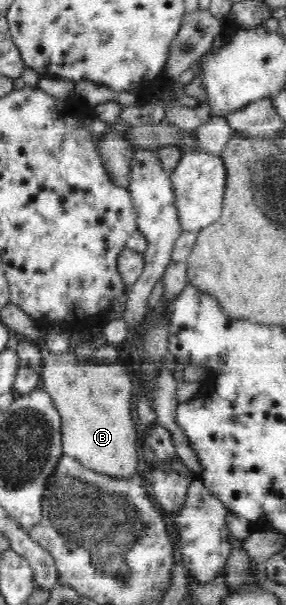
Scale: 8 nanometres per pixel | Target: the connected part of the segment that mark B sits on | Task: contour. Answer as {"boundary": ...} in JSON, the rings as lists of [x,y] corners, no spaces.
{"boundary":[[[46,349],[41,351],[42,359],[43,359],[43,369],[41,371],[42,375],[42,387],[45,388],[46,392],[61,417],[61,434],[62,434],[62,449],[63,455],[68,456],[69,458],[74,458],[76,461],[80,462],[80,465],[84,466],[86,470],[92,470],[93,473],[98,473],[100,475],[105,475],[105,477],[110,477],[112,479],[132,479],[138,474],[138,465],[139,462],[142,460],[142,455],[140,449],[136,447],[136,443],[138,443],[138,431],[136,430],[136,424],[132,420],[132,413],[130,412],[130,407],[132,407],[132,395],[136,390],[136,375],[126,369],[126,365],[123,365],[119,362],[114,362],[110,364],[106,363],[98,363],[94,358],[91,360],[82,360],[82,358],[78,358],[78,353],[74,349],[67,349],[60,355],[54,354],[52,351]]]}

